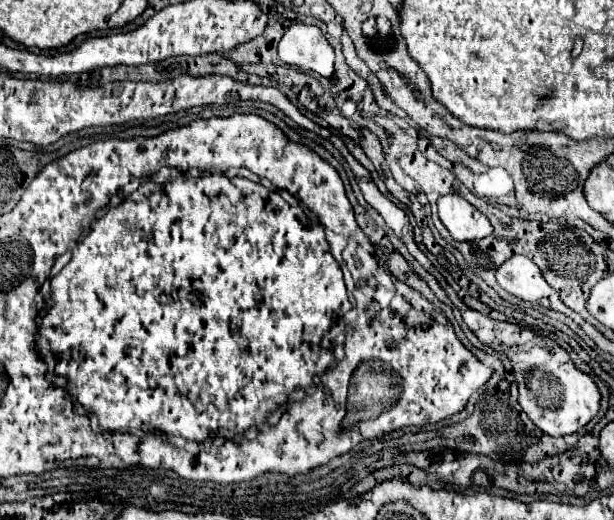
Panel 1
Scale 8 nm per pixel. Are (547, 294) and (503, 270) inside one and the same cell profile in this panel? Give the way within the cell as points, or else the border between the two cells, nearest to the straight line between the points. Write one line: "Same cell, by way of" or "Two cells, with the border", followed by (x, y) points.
Same cell, by way of (525, 280)

